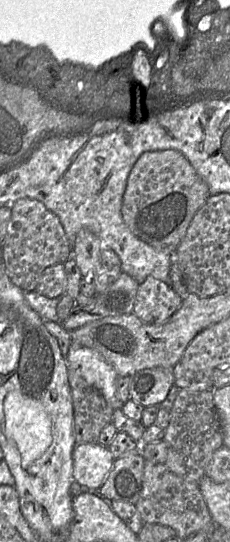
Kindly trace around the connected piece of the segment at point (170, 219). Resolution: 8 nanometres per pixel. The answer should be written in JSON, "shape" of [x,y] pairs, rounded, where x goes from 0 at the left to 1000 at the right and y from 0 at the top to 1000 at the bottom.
{"shape":[[[626,280],[552,330],[530,373],[535,406],[600,441],[683,461],[761,467],[839,400],[913,362],[904,341],[787,280]]]}

